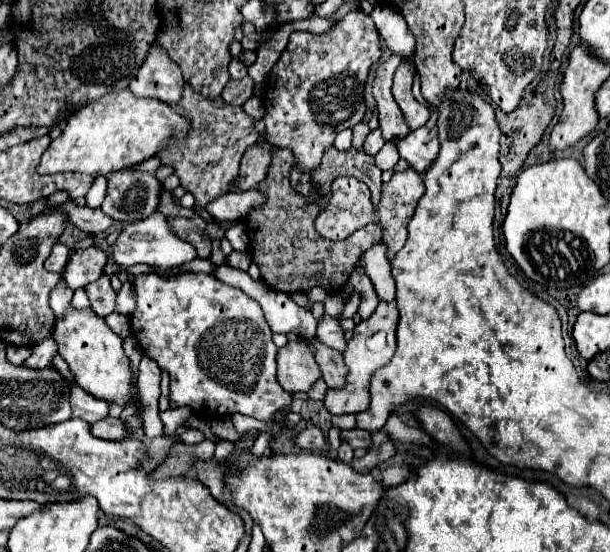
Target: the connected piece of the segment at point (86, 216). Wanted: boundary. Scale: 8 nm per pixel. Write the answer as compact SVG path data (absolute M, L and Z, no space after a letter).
M73 201L65 203L63 207L59 207L61 211L65 211L71 217L71 223L77 225L81 231L85 233L93 233L99 235L103 231L107 231L113 225L113 219L109 215L105 215L101 209L89 209L89 207L77 207Z

